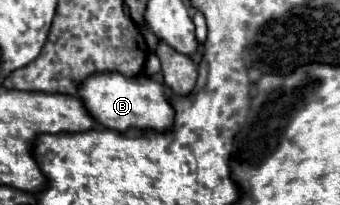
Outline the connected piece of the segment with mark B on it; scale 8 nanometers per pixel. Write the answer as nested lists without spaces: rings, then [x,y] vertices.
[[[94,72],[78,84],[78,96],[86,112],[104,128],[124,132],[128,128],[168,130],[172,126],[172,106],[166,102],[162,84],[146,76],[122,76],[120,72]]]

